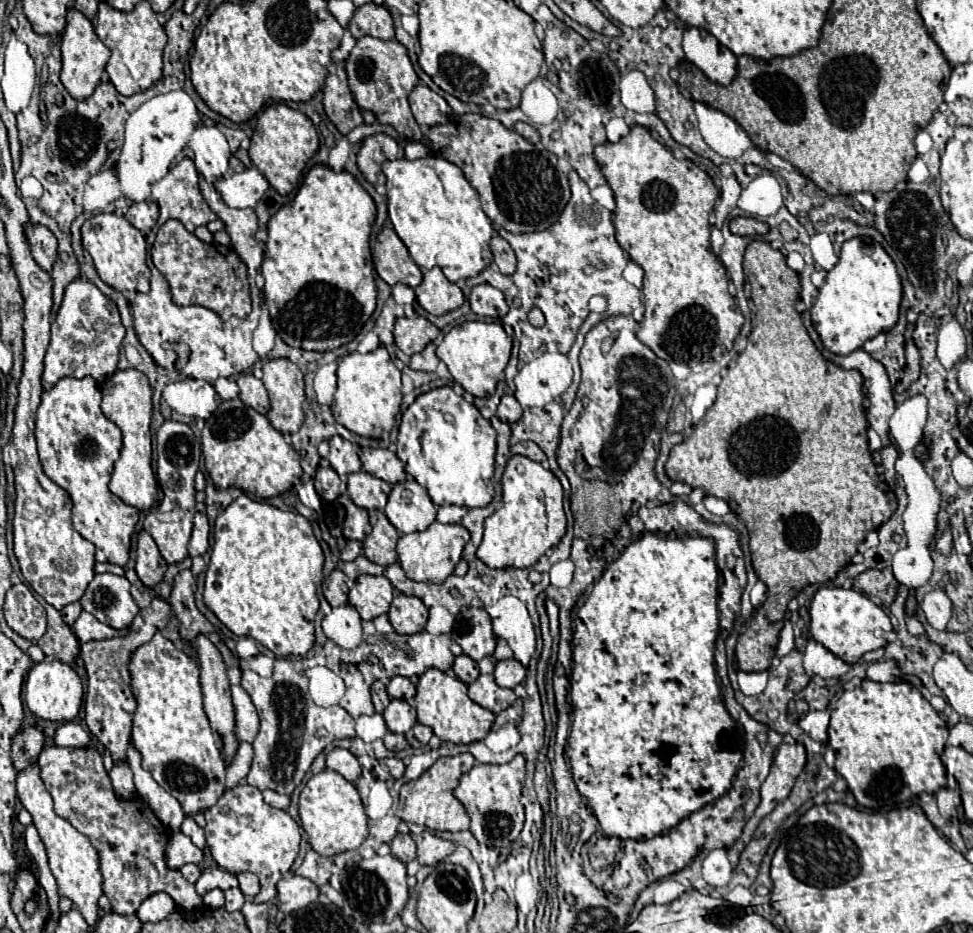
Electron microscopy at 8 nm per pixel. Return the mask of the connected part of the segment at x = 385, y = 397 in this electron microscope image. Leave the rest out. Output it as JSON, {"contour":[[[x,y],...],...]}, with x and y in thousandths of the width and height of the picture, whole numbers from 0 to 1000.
{"contour":[[[388,372],[382,378],[360,378],[347,387],[347,417],[341,432],[341,443],[347,453],[358,462],[382,468],[382,458],[393,458],[397,464],[403,462],[407,445],[411,443],[413,432],[413,408],[411,398],[403,389],[399,376]]]}

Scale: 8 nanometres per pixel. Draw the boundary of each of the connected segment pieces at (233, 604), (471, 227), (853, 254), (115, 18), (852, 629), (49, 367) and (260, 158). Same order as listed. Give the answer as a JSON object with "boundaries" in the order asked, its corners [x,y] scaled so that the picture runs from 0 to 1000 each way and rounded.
{"boundaries":[[[[247,531],[240,539],[236,539],[232,543],[232,548],[228,552],[224,552],[222,561],[220,561],[220,586],[218,586],[218,595],[216,595],[216,606],[212,610],[212,631],[210,631],[210,646],[212,651],[240,678],[240,681],[253,681],[263,685],[265,689],[269,689],[271,693],[275,693],[284,704],[312,704],[321,691],[323,691],[323,661],[327,657],[327,627],[331,625],[331,606],[333,606],[333,595],[329,588],[329,582],[325,580],[321,565],[317,561],[317,556],[312,556],[308,550],[300,550],[300,548],[288,548],[280,541],[273,539],[265,539],[253,531]]],[[[454,168],[428,173],[407,170],[395,173],[393,185],[397,188],[399,200],[399,233],[430,286],[444,288],[450,284],[456,295],[469,303],[489,297],[506,282],[506,237],[497,228],[489,203],[467,175]]],[[[880,254],[865,263],[863,280],[843,308],[843,314],[832,331],[835,348],[849,376],[857,380],[874,380],[884,374],[888,365],[900,361],[902,357],[911,357],[921,348],[925,320],[925,297],[913,271],[896,256]]],[[[144,1],[138,12],[127,14],[103,3],[97,23],[101,42],[115,55],[109,78],[123,102],[138,102],[154,95],[166,83],[166,53],[171,48],[169,29],[160,23],[152,1]]],[[[843,629],[832,646],[832,683],[869,711],[878,713],[888,700],[909,693],[913,676],[917,676],[917,668],[911,655],[878,631]]],[[[86,297],[68,308],[66,323],[51,353],[51,370],[45,383],[43,417],[53,417],[64,404],[76,404],[82,395],[82,406],[95,402],[99,408],[111,406],[121,391],[121,376],[127,363],[127,348],[119,327],[103,314],[99,305]]],[[[286,110],[273,115],[265,125],[257,155],[257,170],[288,209],[296,209],[306,198],[314,175],[327,164],[327,160],[329,149],[323,132],[308,119],[302,119],[296,113]]]]}

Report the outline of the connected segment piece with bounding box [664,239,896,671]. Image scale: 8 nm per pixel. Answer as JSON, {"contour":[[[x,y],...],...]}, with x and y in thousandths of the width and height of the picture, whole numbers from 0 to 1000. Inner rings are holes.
{"contour":[[[775,256],[775,258],[771,258],[771,263],[767,265],[767,271],[765,271],[765,295],[767,295],[767,299],[773,308],[771,320],[775,325],[775,342],[773,342],[773,357],[769,359],[769,370],[758,380],[754,393],[748,395],[746,404],[742,404],[742,411],[737,414],[737,426],[734,434],[726,441],[721,451],[713,454],[713,464],[689,483],[689,490],[682,498],[682,503],[684,503],[684,509],[691,516],[701,516],[701,518],[709,520],[711,524],[721,524],[724,531],[744,535],[750,541],[750,546],[769,565],[773,608],[775,608],[779,621],[789,629],[789,633],[787,633],[787,644],[773,659],[773,663],[769,666],[767,676],[758,683],[756,711],[758,711],[761,719],[787,719],[793,713],[793,706],[795,706],[795,698],[798,698],[798,691],[800,691],[802,674],[806,670],[806,657],[808,657],[810,644],[814,640],[818,640],[828,627],[843,627],[843,625],[849,625],[849,623],[857,621],[861,616],[861,612],[865,608],[869,608],[874,603],[874,599],[882,593],[882,584],[888,580],[890,571],[900,569],[906,561],[911,561],[917,554],[917,550],[921,548],[921,531],[915,526],[911,516],[902,509],[900,498],[898,498],[896,488],[894,488],[894,481],[892,481],[892,468],[890,468],[892,456],[890,456],[890,445],[888,445],[888,436],[886,436],[886,428],[888,428],[888,423],[886,423],[886,402],[882,398],[869,398],[861,391],[851,389],[843,380],[843,376],[839,374],[835,363],[830,361],[830,357],[824,348],[824,342],[822,342],[820,333],[816,331],[816,327],[820,323],[820,316],[822,316],[820,293],[816,293],[808,284],[806,273],[802,269],[793,267],[789,258]]]}

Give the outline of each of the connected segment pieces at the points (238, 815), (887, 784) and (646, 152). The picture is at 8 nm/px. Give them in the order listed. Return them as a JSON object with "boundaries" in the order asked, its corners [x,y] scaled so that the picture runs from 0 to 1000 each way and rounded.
{"boundaries":[[[[240,841],[210,874],[212,874],[210,893],[222,925],[240,938],[249,934],[263,936],[267,940],[267,957],[263,959],[261,966],[263,968],[280,966],[284,961],[284,946],[306,919],[308,910],[306,882],[294,869],[271,861],[267,846],[257,841]]],[[[888,728],[876,741],[867,741],[853,762],[851,798],[857,803],[857,824],[869,835],[872,846],[880,859],[900,869],[915,869],[943,850],[962,850],[968,844],[983,846],[980,832],[973,831],[966,814],[974,790],[974,777],[970,768],[956,756],[956,751],[935,732],[898,732]]],[[[658,134],[647,136],[647,143],[643,147],[639,147],[635,153],[619,153],[619,155],[615,155],[610,160],[610,170],[617,177],[619,188],[623,190],[627,203],[631,205],[633,224],[631,224],[629,239],[631,239],[631,245],[633,245],[633,256],[635,256],[637,265],[645,271],[645,275],[662,288],[662,310],[660,310],[660,314],[662,314],[664,335],[662,335],[662,344],[658,346],[658,353],[656,353],[656,363],[662,370],[666,370],[678,385],[682,385],[682,387],[695,387],[695,389],[701,389],[701,391],[707,391],[707,393],[713,393],[713,391],[719,391],[724,387],[736,385],[742,378],[750,376],[752,368],[756,363],[756,357],[761,357],[765,340],[763,340],[761,329],[756,329],[754,318],[748,314],[748,293],[746,293],[742,280],[734,273],[734,269],[730,265],[730,228],[732,228],[734,215],[738,211],[738,203],[736,203],[734,194],[730,192],[730,188],[726,188],[717,177],[713,177],[707,170],[693,170],[693,166],[680,153],[676,153],[668,145],[668,140],[664,136],[658,136]]]]}

